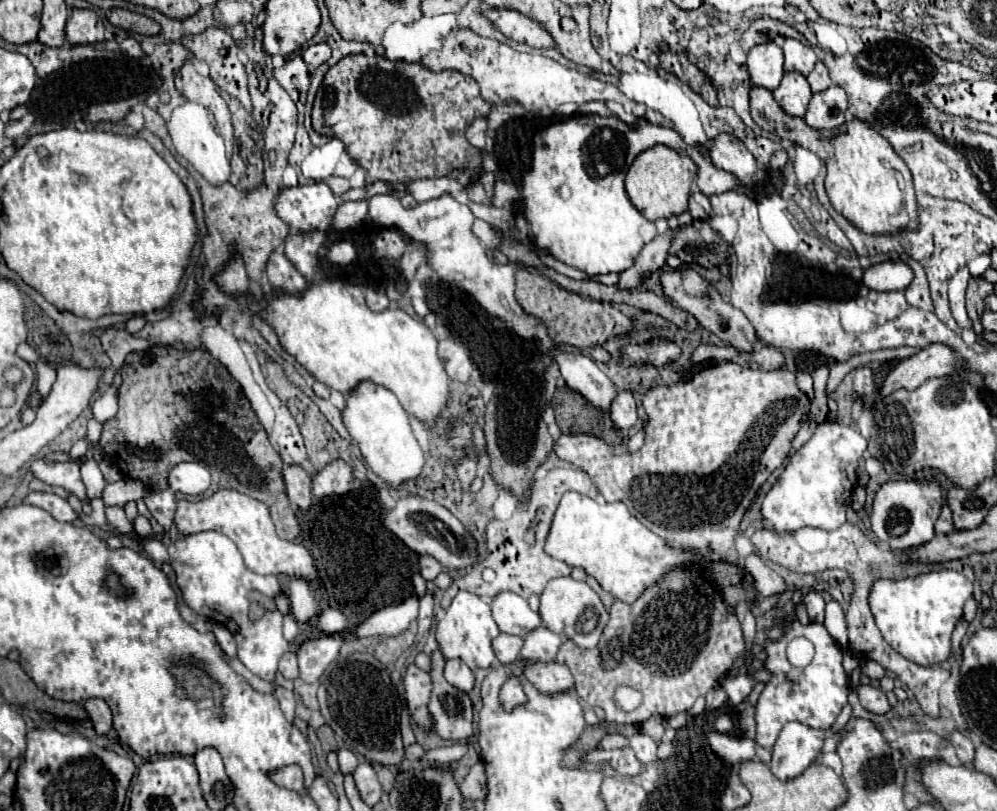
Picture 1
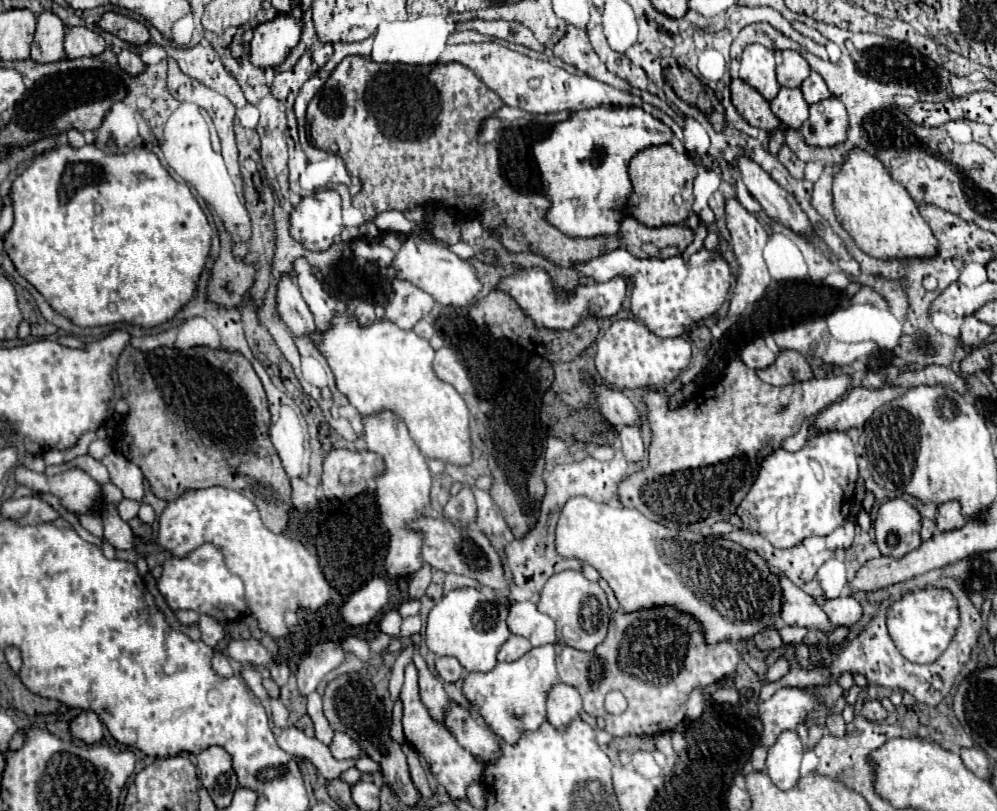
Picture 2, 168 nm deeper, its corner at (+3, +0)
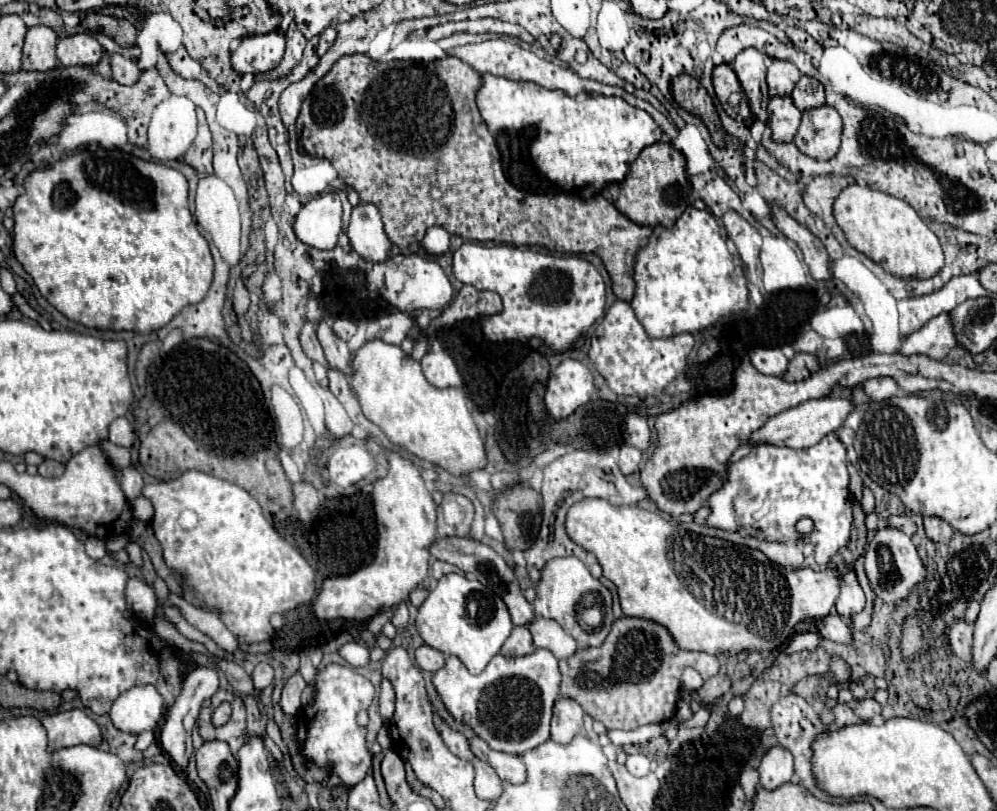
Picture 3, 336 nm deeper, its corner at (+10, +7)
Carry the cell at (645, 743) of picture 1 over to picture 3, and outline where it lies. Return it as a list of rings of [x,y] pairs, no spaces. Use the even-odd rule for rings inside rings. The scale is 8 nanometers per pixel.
[[[631,753],[631,755],[627,755],[625,767],[627,767],[635,777],[647,775],[647,773],[651,771],[649,765],[651,765],[651,759],[649,759],[647,755],[643,755],[643,753]]]

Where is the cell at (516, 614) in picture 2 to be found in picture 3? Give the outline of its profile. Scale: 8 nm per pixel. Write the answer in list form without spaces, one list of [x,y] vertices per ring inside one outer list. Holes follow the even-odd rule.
[[[535,617],[531,623],[527,623],[527,629],[533,637],[535,647],[549,649],[557,659],[569,657],[569,653],[577,651],[577,643],[573,641],[573,637],[569,637],[569,633],[565,633],[553,619]]]

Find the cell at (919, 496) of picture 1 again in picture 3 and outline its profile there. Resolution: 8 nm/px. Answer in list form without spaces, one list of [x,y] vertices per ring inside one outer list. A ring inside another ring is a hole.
[[[891,525],[877,529],[875,537],[869,541],[869,547],[865,547],[865,571],[875,595],[887,603],[905,599],[911,587],[925,579],[925,565],[921,563],[913,541],[903,531]]]

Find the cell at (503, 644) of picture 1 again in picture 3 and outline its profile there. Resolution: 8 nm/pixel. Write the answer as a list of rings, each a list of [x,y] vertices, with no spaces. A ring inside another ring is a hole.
[[[513,627],[511,635],[507,637],[507,641],[501,647],[501,655],[505,657],[521,657],[521,655],[529,655],[533,653],[533,639],[531,633],[527,631],[527,627]]]

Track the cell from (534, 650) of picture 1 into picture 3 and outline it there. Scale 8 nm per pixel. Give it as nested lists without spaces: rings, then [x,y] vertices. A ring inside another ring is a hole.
[[[535,649],[531,655],[523,655],[523,657],[495,655],[481,675],[471,675],[457,657],[447,657],[445,667],[433,673],[433,685],[441,695],[445,707],[451,711],[451,715],[457,721],[467,723],[493,749],[513,755],[521,755],[523,751],[533,749],[549,739],[551,709],[559,695],[559,681],[561,681],[561,673],[557,667],[557,657],[553,657],[549,649]]]

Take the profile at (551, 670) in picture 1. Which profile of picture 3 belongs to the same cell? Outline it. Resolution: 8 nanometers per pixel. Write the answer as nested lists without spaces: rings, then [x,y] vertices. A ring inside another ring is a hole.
[[[557,697],[553,707],[553,721],[551,721],[551,739],[557,743],[569,743],[583,723],[583,709],[571,697]]]

